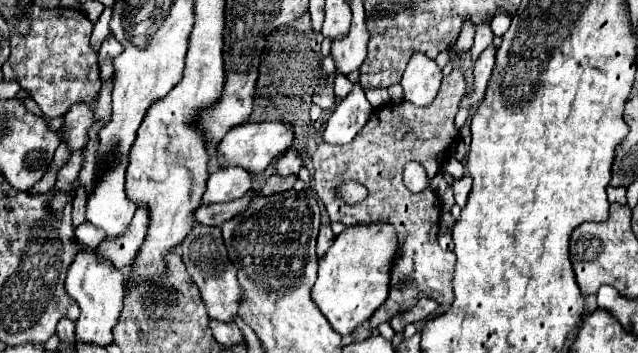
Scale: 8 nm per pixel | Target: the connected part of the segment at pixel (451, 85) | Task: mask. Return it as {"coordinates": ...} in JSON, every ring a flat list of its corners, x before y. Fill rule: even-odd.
{"coordinates":[[454,68,448,76,444,76,442,86,438,90,436,100,430,106,416,108,408,100,390,102,386,106,374,108,366,126,356,134,350,144,332,146,318,144,312,162,314,162,314,192,324,202,328,216,332,222,342,222,346,228,386,222,392,224,398,232,398,248,400,254,392,264,390,272,390,292,386,302,372,314,370,326,376,328,380,322,388,322,394,314,412,308,418,298,428,296,442,306,450,306,452,278,456,256,452,252,444,252,438,246,438,222,440,222,440,202,434,192,412,194,402,182,402,170,406,162,420,162,428,174,438,174,444,166,450,150,460,138,460,128,454,124,454,116,462,98,466,96,466,80,460,68],[356,180,368,188,368,198,356,206,348,206,336,198,334,190,338,182]]}

